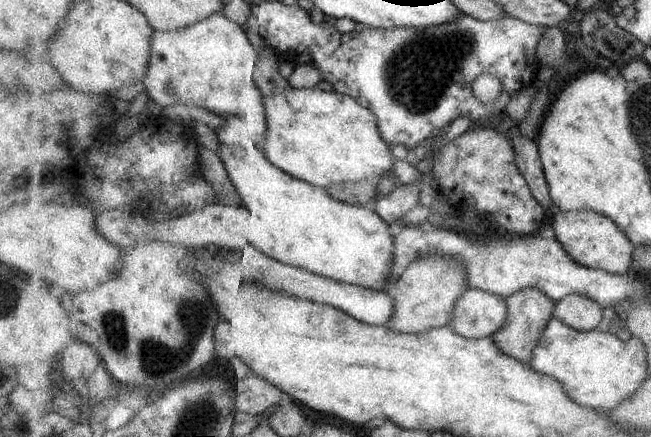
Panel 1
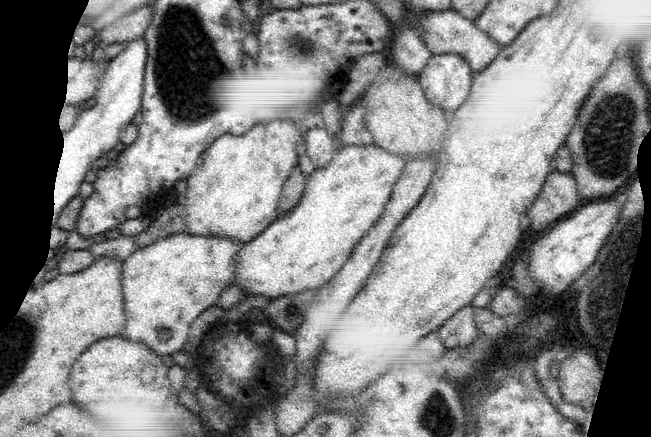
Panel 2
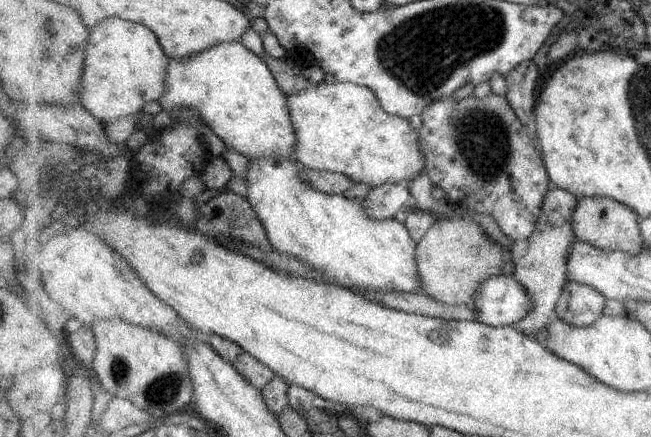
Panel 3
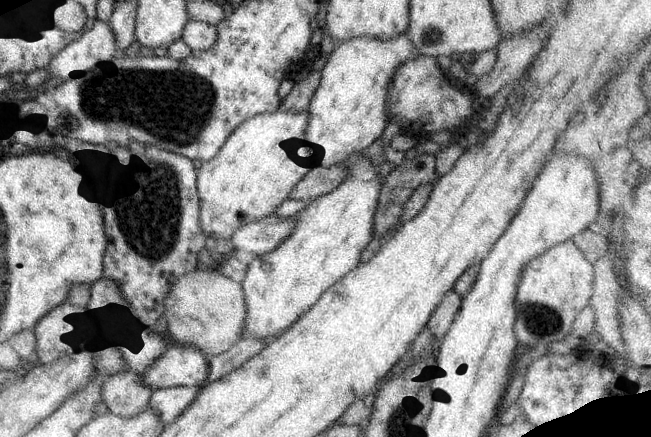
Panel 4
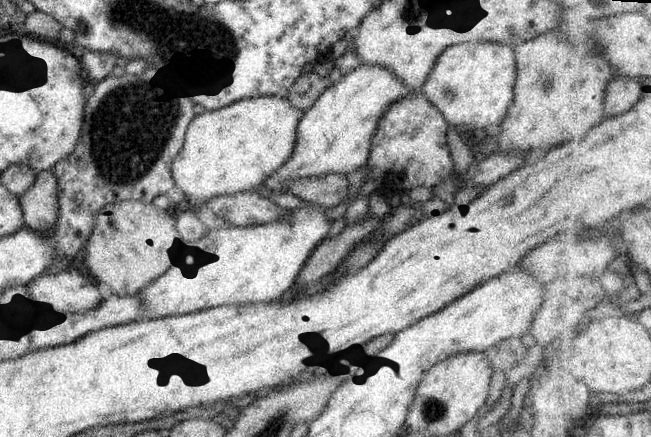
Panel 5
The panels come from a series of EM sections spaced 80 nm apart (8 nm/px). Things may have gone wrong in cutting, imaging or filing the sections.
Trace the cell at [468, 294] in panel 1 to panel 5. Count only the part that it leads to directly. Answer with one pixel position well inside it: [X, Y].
[70, 291]

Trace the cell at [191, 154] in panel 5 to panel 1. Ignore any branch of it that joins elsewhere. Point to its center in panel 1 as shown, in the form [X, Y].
[327, 138]

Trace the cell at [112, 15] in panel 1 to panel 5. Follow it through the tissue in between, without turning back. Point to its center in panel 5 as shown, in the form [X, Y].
[472, 84]

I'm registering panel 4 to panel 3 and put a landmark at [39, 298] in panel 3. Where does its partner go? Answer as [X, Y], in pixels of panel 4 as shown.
[614, 193]

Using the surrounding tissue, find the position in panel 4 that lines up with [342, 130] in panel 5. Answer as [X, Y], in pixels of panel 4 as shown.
[343, 118]

